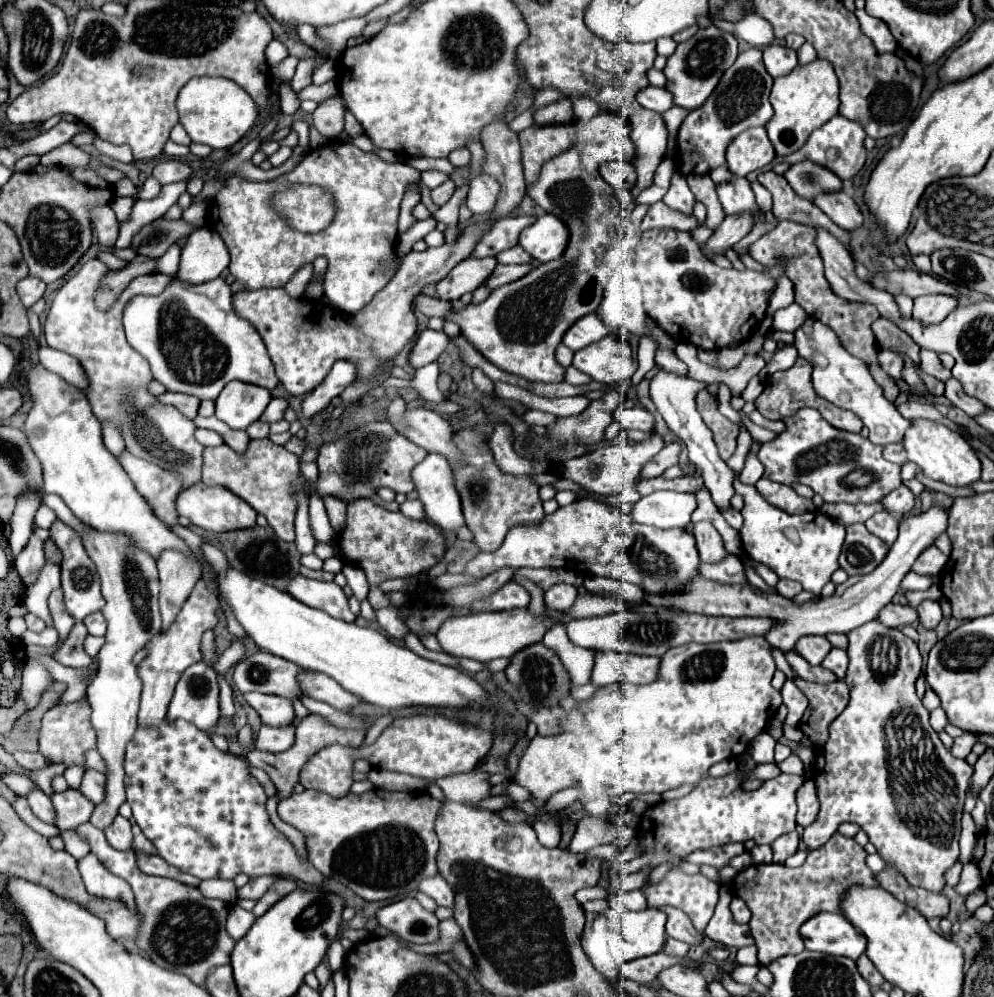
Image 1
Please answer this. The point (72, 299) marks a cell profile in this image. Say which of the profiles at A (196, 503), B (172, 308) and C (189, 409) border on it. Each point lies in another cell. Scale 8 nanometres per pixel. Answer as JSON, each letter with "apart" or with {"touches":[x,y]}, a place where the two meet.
{"A":{"touches":[191,485]},"B":{"touches":[124,328]},"C":{"touches":[174,407]}}

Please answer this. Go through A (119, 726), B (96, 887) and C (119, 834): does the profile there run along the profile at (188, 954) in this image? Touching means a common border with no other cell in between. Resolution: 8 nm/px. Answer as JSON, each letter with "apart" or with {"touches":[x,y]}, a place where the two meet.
{"A":{"touches":[95,826]},"B":{"touches":[118,875]},"C":{"touches":[111,845]}}

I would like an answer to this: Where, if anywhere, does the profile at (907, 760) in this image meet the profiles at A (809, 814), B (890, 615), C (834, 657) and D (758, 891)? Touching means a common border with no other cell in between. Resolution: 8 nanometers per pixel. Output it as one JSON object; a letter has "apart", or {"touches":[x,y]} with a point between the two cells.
{"A":{"touches":[818,799]},"B":{"touches":[888,626]},"C":{"touches":[847,664]},"D":{"touches":[804,861]}}

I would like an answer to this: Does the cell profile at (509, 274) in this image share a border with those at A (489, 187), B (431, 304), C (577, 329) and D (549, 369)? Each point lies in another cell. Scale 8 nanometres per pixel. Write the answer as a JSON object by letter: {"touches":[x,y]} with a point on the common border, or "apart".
{"A":"apart","B":"apart","C":"apart","D":{"touches":[513,281]}}

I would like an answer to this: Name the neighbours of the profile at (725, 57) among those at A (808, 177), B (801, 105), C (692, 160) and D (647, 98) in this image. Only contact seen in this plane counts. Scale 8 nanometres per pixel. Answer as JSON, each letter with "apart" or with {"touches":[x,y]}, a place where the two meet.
{"A":"apart","B":"apart","C":{"touches":[717,85]},"D":{"touches":[671,95]}}

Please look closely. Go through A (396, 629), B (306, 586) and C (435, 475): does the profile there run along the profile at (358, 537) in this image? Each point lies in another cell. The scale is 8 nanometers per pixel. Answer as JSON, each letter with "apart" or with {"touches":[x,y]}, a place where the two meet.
{"A":{"touches":[382,607]},"B":"apart","C":{"touches":[434,525]}}

